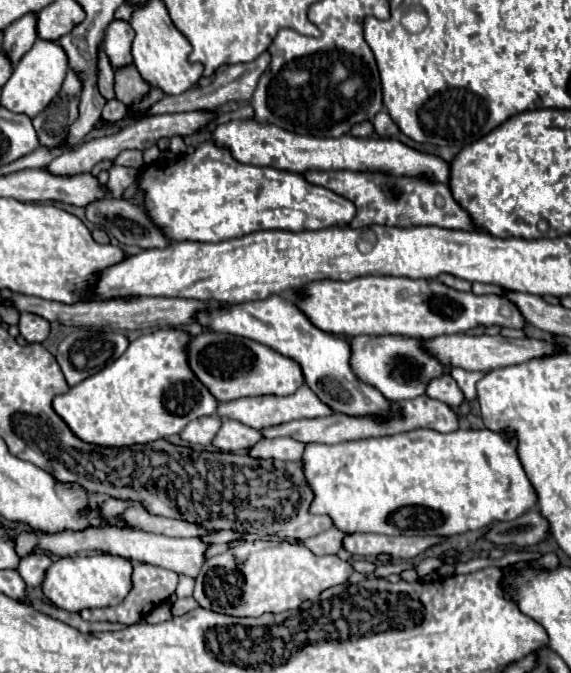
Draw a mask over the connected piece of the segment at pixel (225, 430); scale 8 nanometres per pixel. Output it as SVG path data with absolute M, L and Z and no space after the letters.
M222 420L222 428L218 430L218 434L212 440L212 446L216 450L222 452L246 452L250 446L254 446L258 440L262 438L262 434L242 422L234 422L234 420Z

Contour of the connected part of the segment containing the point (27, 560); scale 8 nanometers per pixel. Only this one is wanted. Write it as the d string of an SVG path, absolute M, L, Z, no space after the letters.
M36 550L36 552L30 552L24 558L20 558L18 572L24 578L24 582L28 584L28 588L34 588L34 586L42 584L44 572L50 564L52 564L52 558L46 552Z

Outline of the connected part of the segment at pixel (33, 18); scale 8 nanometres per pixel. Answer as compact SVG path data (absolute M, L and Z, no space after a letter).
M36 12L24 14L22 18L14 20L6 30L4 30L4 52L10 56L14 64L34 46L38 40L38 16Z

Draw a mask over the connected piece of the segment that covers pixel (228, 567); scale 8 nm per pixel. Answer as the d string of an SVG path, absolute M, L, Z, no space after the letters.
M250 540L244 542L224 554L212 556L204 562L202 572L196 578L194 588L194 600L212 612L228 614L236 618L248 618L248 616L262 616L266 612L280 614L286 610L298 608L304 600L314 600L322 590L328 590L338 584L346 584L352 576L354 568L350 562L340 560L338 556L316 556L306 546L292 544L292 542L276 542L276 540Z

